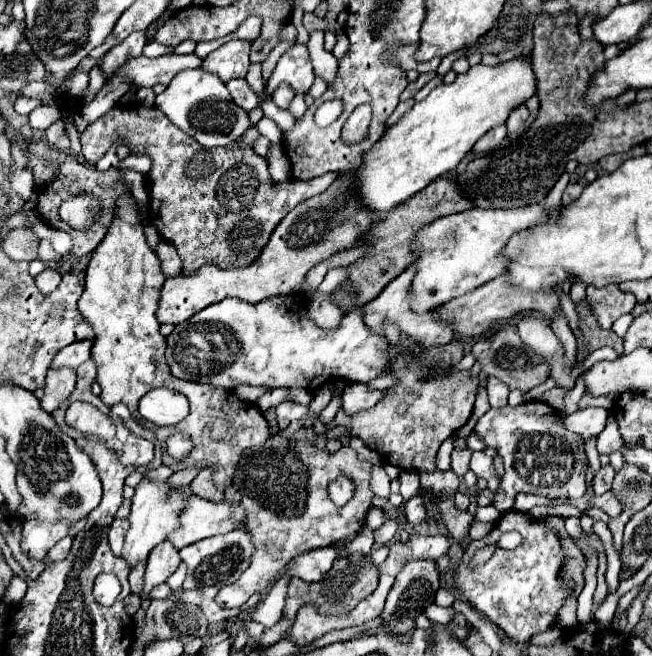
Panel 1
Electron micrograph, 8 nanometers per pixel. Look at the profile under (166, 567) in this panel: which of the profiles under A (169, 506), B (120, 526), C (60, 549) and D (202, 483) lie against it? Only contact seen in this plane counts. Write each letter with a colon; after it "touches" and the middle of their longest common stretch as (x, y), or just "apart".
A: touches (154, 547)
B: apart
C: apart
D: apart

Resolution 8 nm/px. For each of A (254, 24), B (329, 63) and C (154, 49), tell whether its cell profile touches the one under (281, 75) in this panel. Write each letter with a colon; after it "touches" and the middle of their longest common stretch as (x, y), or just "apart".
A: apart
B: touches (310, 60)
C: apart

